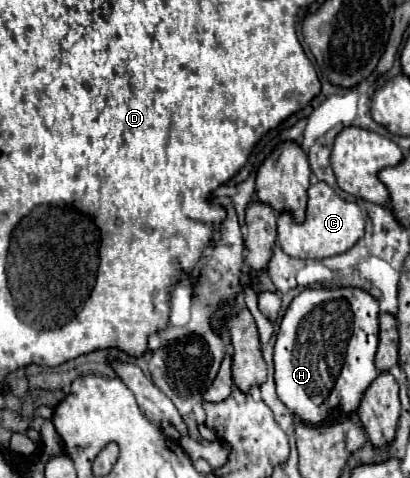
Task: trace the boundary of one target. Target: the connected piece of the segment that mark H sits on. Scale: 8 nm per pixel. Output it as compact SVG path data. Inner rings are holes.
M307 288L303 290L289 306L287 314L283 316L279 334L277 334L277 342L275 342L275 384L277 384L277 396L279 400L287 406L287 410L303 424L307 426L327 426L331 422L331 418L337 412L343 412L347 416L353 416L359 408L359 402L363 398L363 392L369 388L371 380L375 380L375 376L379 374L375 368L375 352L377 352L377 340L379 340L379 302L367 294L365 290L359 288L335 288L335 290L327 290L327 288Z

